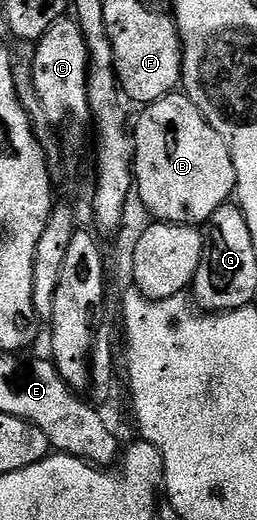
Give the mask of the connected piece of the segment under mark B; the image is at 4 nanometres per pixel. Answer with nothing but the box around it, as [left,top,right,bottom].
[134,91,235,226]

